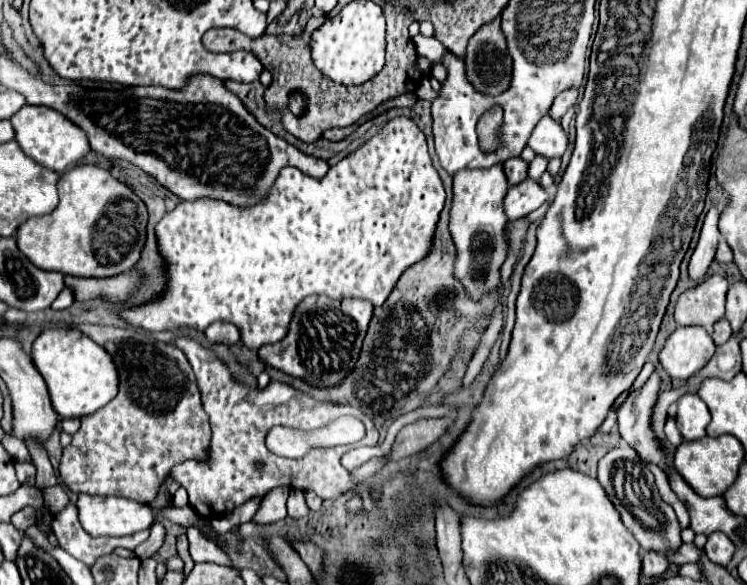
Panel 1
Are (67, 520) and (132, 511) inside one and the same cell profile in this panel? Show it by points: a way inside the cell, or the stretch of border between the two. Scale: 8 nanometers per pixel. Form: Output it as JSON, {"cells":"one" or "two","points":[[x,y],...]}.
{"cells":"two","points":[[76,505],[81,526],[94,537],[125,537],[136,534],[141,530],[149,529]]}

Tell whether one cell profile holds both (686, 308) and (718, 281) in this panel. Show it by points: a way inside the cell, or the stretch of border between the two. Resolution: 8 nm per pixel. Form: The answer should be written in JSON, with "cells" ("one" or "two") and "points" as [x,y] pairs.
{"cells":"one","points":[[692,310]]}

